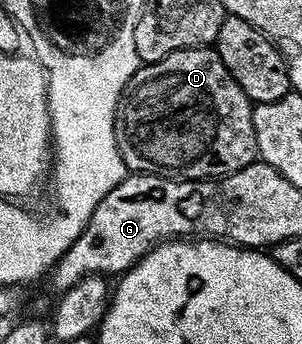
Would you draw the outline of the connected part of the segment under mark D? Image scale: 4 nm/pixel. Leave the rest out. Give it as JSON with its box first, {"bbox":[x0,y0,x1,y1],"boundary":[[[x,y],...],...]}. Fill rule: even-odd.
{"bbox":[115,47,259,180],"boundary":[[[214,47],[177,50],[161,58],[161,62],[140,66],[124,86],[115,107],[117,150],[131,174],[153,172],[188,180],[228,176],[256,163],[259,156],[252,107],[252,100],[237,86]]]}

